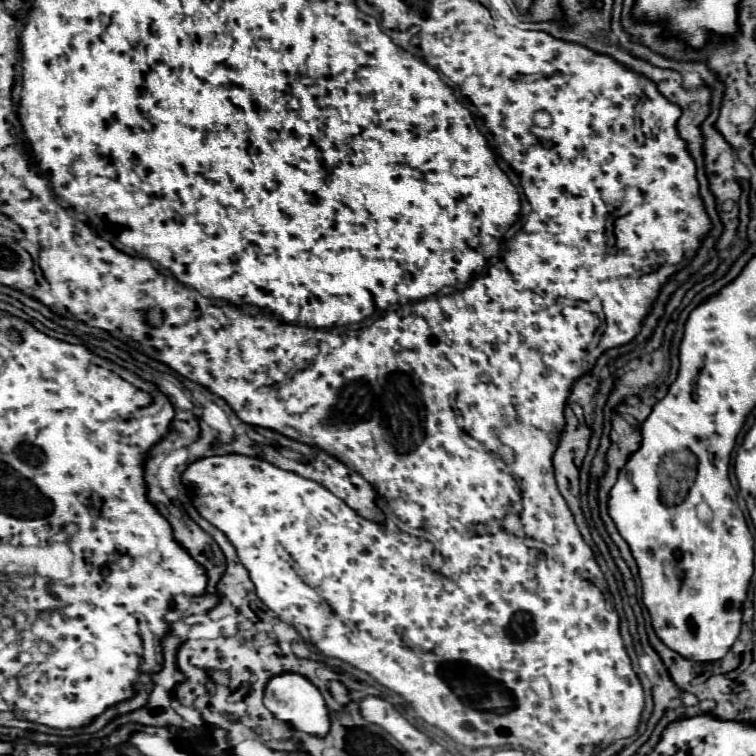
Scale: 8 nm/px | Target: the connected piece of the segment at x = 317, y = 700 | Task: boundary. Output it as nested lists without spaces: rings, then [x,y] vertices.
[[[284,673],[284,675],[272,677],[266,685],[266,691],[264,691],[264,705],[274,717],[278,717],[280,721],[288,723],[290,727],[294,727],[298,731],[310,733],[314,737],[326,737],[326,733],[330,731],[330,713],[324,703],[324,697],[302,675]]]

